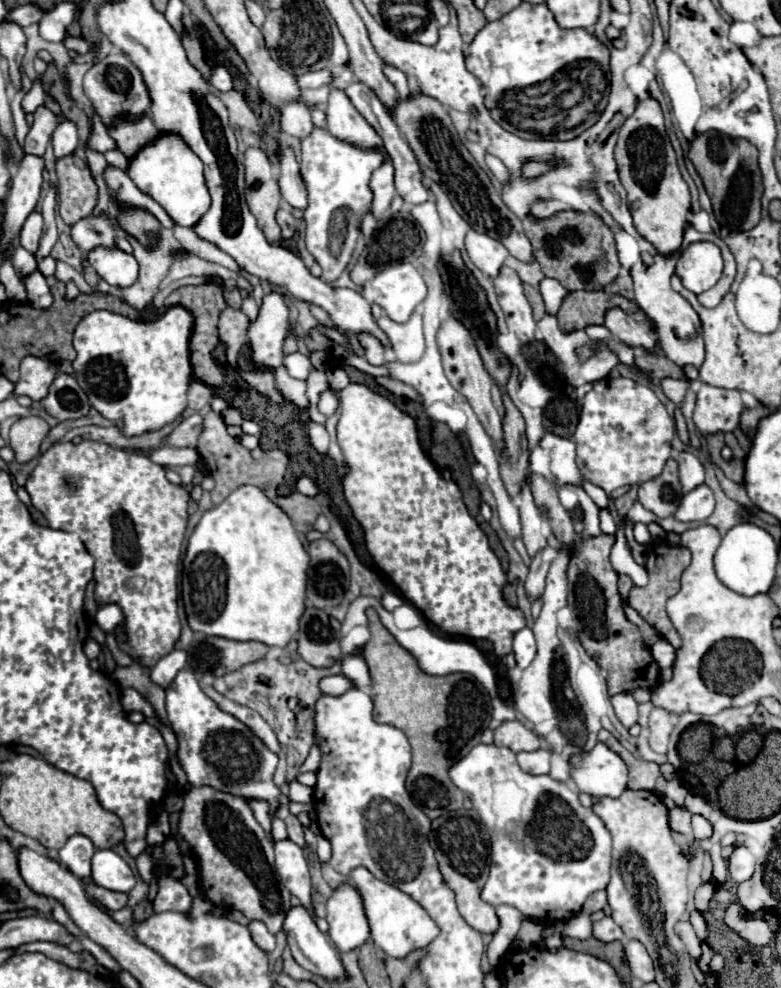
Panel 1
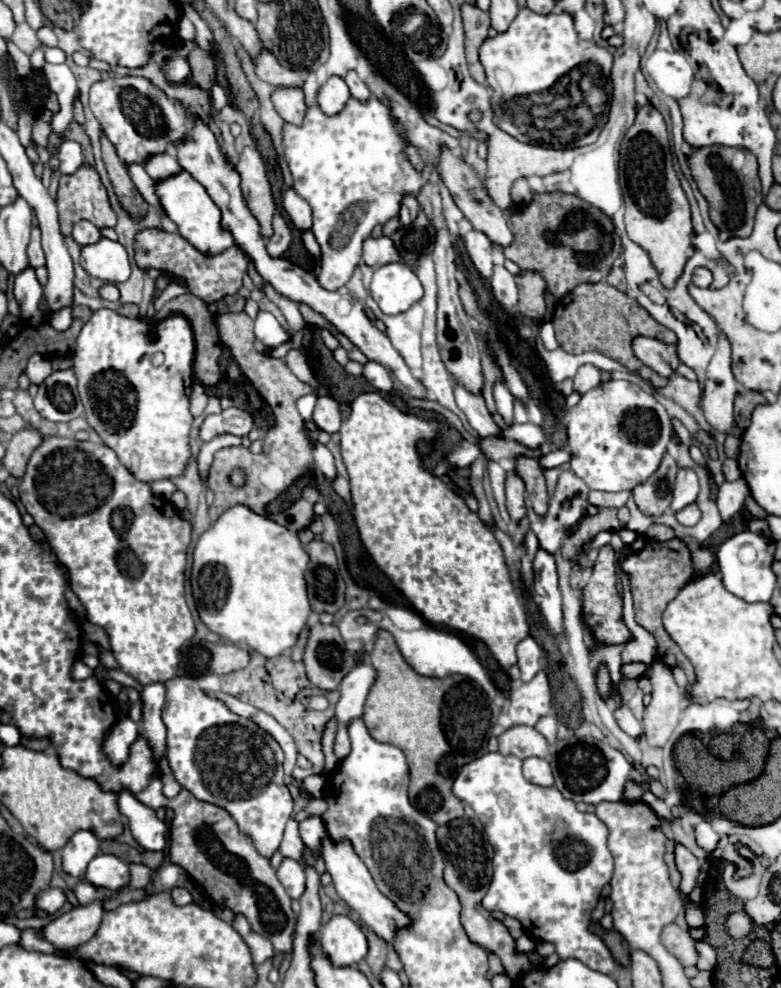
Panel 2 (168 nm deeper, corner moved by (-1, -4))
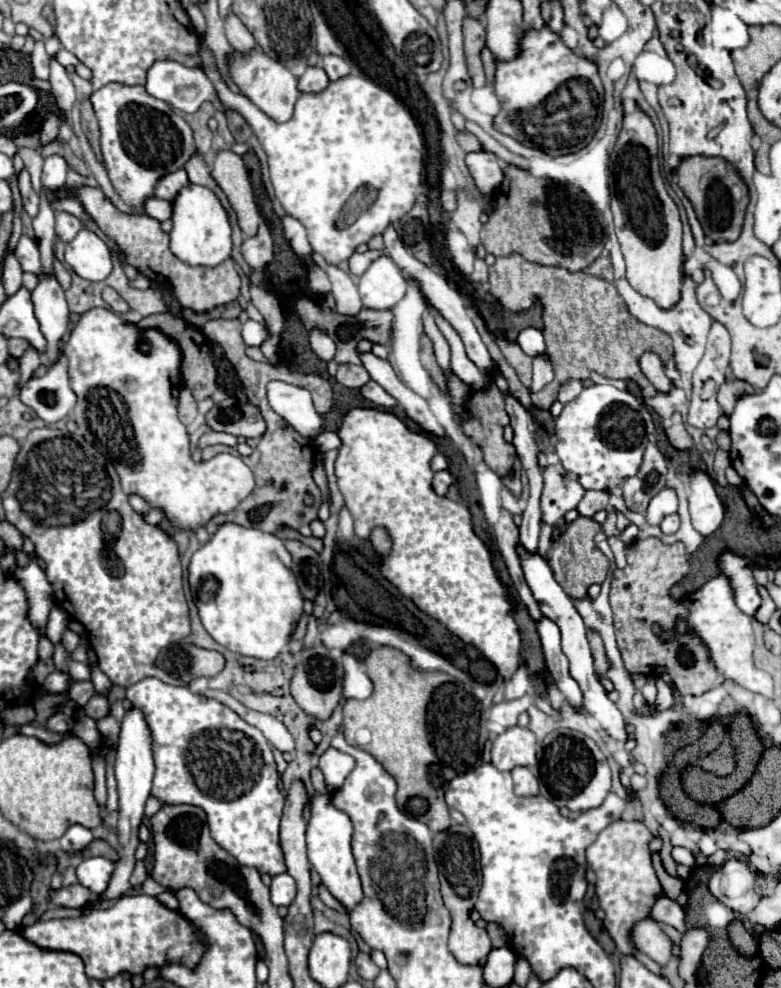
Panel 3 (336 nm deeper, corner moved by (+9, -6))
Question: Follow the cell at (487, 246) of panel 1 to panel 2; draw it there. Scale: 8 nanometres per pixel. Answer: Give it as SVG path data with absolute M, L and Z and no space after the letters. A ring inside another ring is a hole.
M470 230L466 236L464 236L464 244L466 244L466 250L470 254L470 260L474 262L476 270L484 276L484 278L490 278L492 276L492 242L488 240L488 236L484 232L478 232L478 230Z

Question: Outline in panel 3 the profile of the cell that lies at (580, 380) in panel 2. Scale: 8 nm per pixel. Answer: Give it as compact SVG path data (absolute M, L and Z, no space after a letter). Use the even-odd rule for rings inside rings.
M568 380L566 384L562 384L562 386L560 386L558 400L560 400L562 404L566 404L566 402L574 400L580 392L582 392L582 382L580 382L580 380Z

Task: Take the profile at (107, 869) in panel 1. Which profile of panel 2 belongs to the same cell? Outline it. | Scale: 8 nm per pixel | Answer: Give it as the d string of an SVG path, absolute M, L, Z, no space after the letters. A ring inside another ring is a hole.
M98 854L88 864L86 880L100 888L108 888L112 892L128 888L128 884L130 884L128 862L124 862L116 856L110 856L110 854Z

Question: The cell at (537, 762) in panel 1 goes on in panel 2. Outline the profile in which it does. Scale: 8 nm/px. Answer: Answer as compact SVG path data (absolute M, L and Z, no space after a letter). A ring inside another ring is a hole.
M526 758L524 760L524 778L538 786L552 786L554 776L550 764L544 758Z

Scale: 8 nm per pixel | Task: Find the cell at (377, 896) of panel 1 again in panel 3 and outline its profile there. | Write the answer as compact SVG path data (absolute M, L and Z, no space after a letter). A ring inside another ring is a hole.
M312 794L312 798L310 798L310 818L308 818L308 826L306 826L308 860L314 866L314 870L320 874L322 884L348 910L352 910L362 900L360 876L356 872L350 842L352 842L352 822L350 822L348 814L338 810L330 802L330 794Z

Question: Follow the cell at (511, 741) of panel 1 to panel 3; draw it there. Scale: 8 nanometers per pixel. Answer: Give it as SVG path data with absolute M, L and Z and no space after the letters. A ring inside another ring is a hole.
M512 726L500 734L492 744L492 764L498 770L512 770L516 766L534 766L536 736L528 728Z

